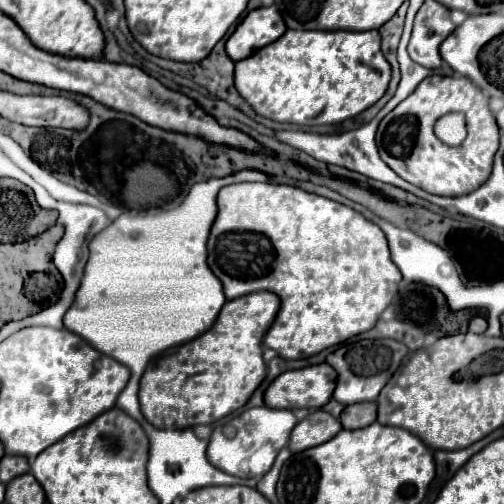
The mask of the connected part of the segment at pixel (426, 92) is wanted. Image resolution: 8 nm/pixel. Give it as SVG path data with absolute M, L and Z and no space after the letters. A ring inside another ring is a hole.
M428 76L420 82L420 86L406 98L402 100L390 114L386 114L378 126L376 132L376 146L380 152L380 158L406 182L430 192L430 194L438 194L438 196L462 196L472 192L474 188L478 188L480 184L484 184L484 180L488 178L488 174L492 172L492 160L494 154L498 150L498 124L488 108L488 98L482 94L482 90L478 86L474 86L468 78L456 78L456 76ZM460 110L466 114L466 128L468 128L468 136L466 140L452 148L446 146L444 142L440 142L434 134L434 122L448 114Z

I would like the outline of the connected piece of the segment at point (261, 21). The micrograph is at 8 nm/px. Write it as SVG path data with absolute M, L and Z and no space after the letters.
M276 6L256 8L238 24L234 34L228 38L226 42L228 56L234 62L244 60L256 50L278 40L284 32L286 32L286 24L280 18Z

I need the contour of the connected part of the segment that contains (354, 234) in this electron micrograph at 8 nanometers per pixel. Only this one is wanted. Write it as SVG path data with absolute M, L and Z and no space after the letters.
M272 182L230 184L220 190L218 216L208 238L208 266L222 282L228 300L258 290L268 290L280 296L282 306L264 336L264 346L288 360L314 356L374 328L380 314L396 296L398 282L402 280L398 266L390 260L390 250L380 226L344 204Z

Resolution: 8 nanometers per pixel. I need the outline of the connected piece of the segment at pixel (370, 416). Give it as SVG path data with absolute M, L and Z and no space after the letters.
M360 402L360 404L350 404L344 408L340 414L340 422L344 428L354 430L354 428L364 428L376 420L376 402Z

